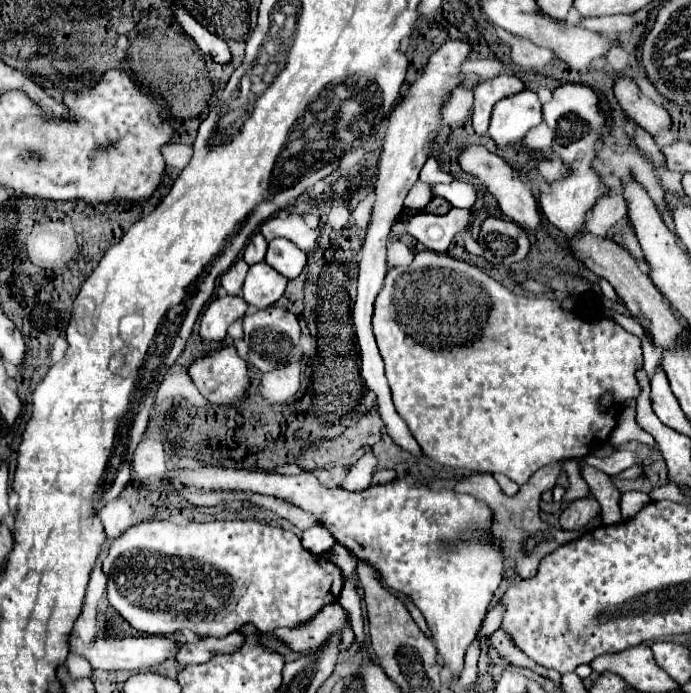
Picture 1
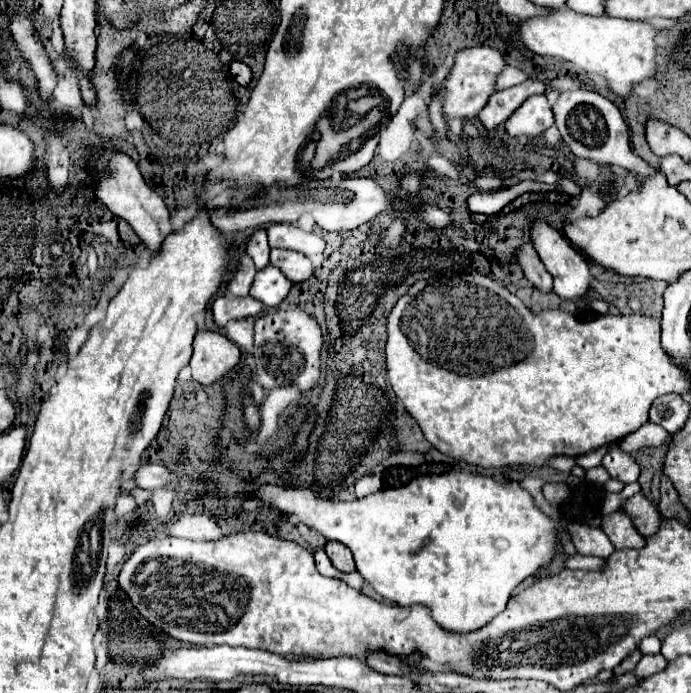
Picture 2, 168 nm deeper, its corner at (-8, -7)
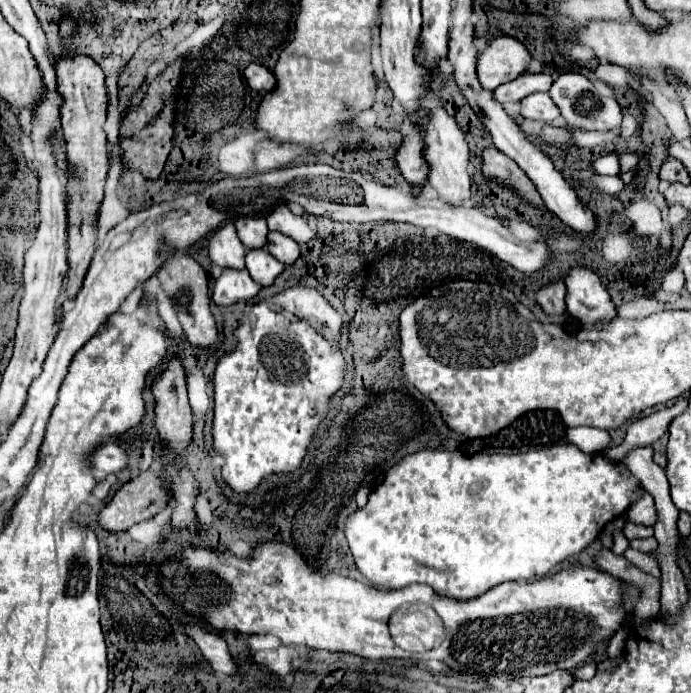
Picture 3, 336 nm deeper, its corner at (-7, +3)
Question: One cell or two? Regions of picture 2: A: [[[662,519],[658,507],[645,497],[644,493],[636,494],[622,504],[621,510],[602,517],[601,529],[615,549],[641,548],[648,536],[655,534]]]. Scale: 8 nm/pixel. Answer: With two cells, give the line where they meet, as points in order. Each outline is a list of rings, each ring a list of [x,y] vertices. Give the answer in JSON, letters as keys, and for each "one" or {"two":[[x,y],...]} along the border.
{"A":{"two":[[621,510],[628,515],[634,528],[645,538]]}}

